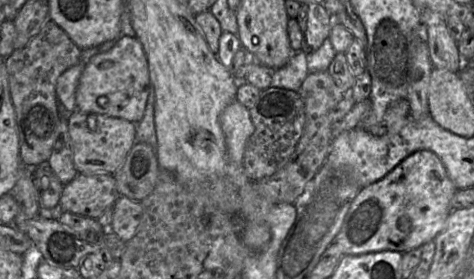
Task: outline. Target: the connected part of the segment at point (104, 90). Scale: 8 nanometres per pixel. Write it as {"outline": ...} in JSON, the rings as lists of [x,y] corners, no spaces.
{"outline":[[[123,35],[110,50],[93,56],[84,67],[76,89],[76,109],[138,123],[144,115],[150,87],[148,61],[141,42]]]}

